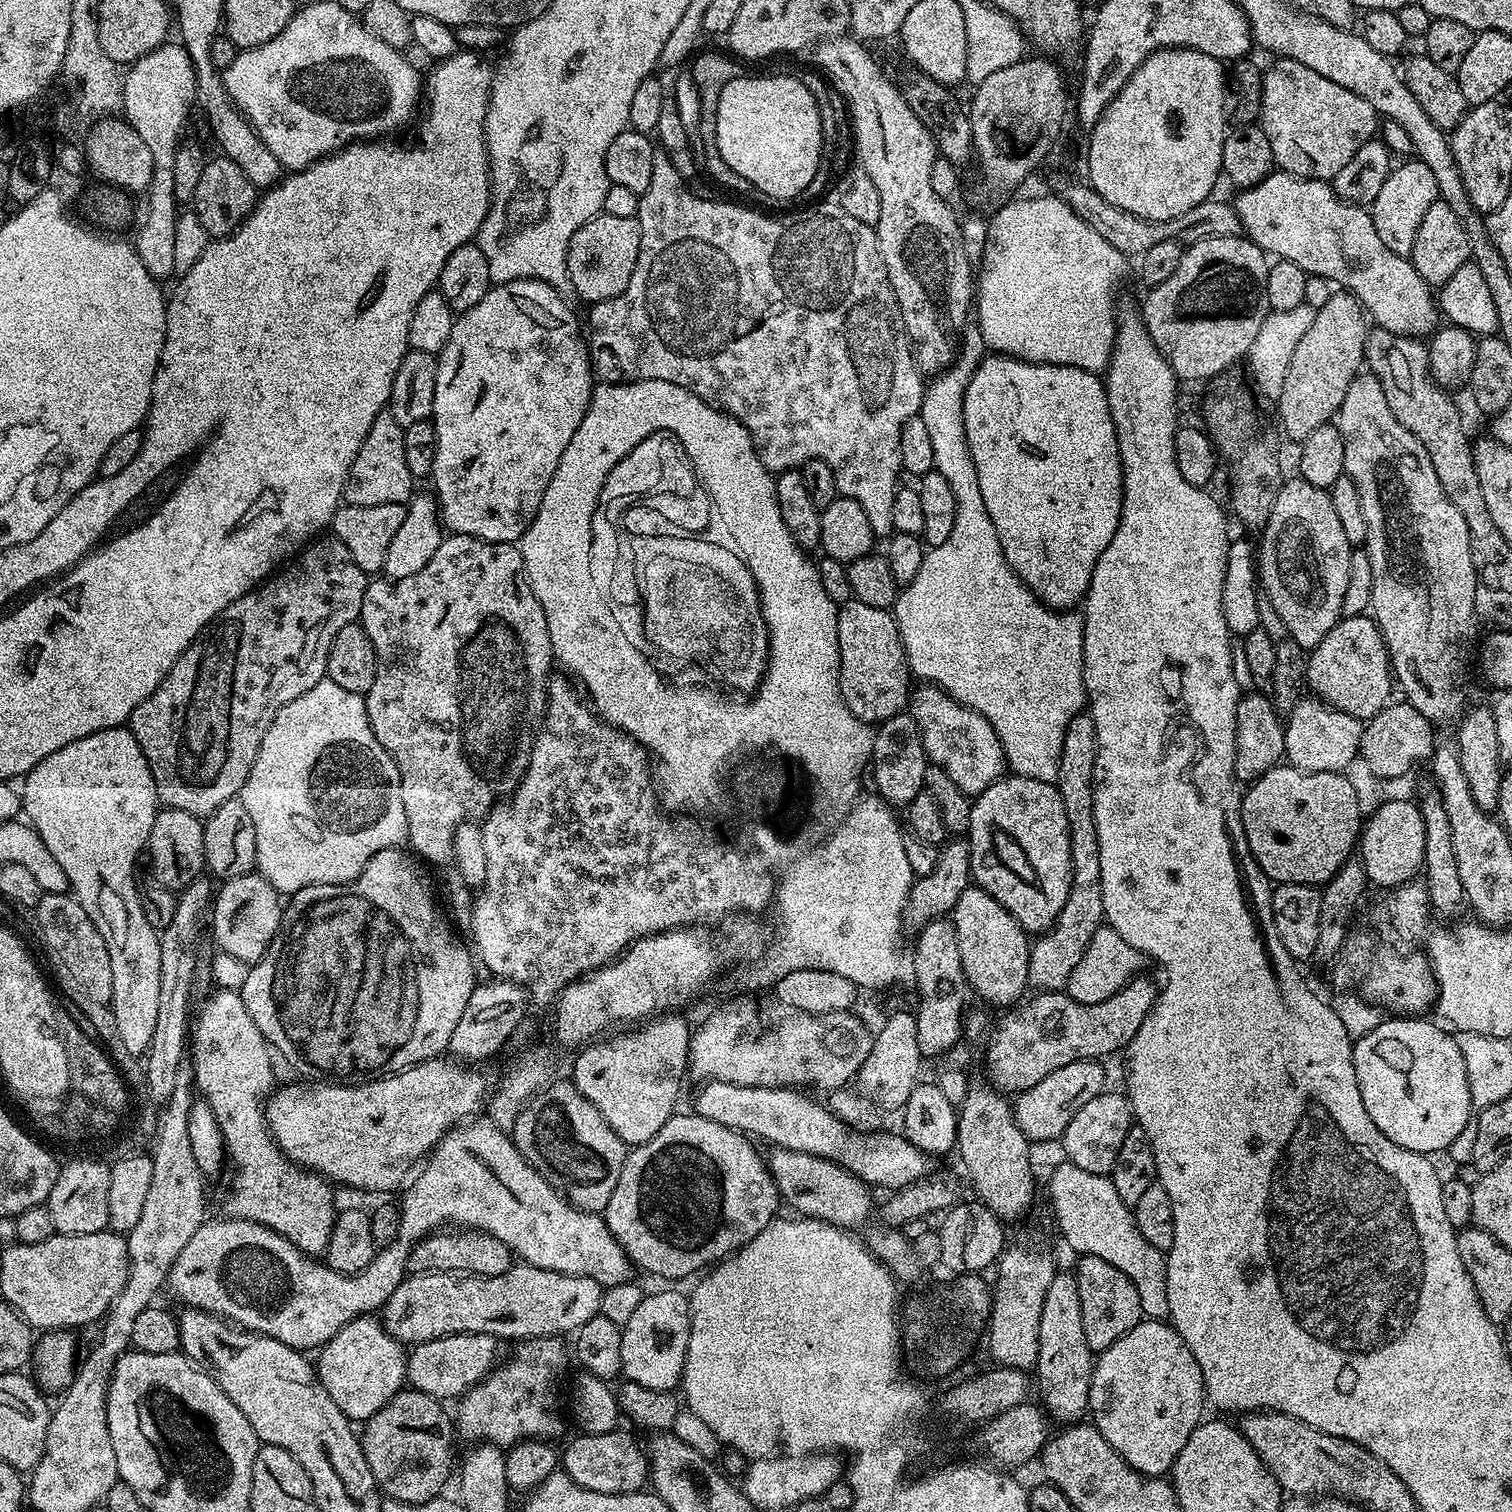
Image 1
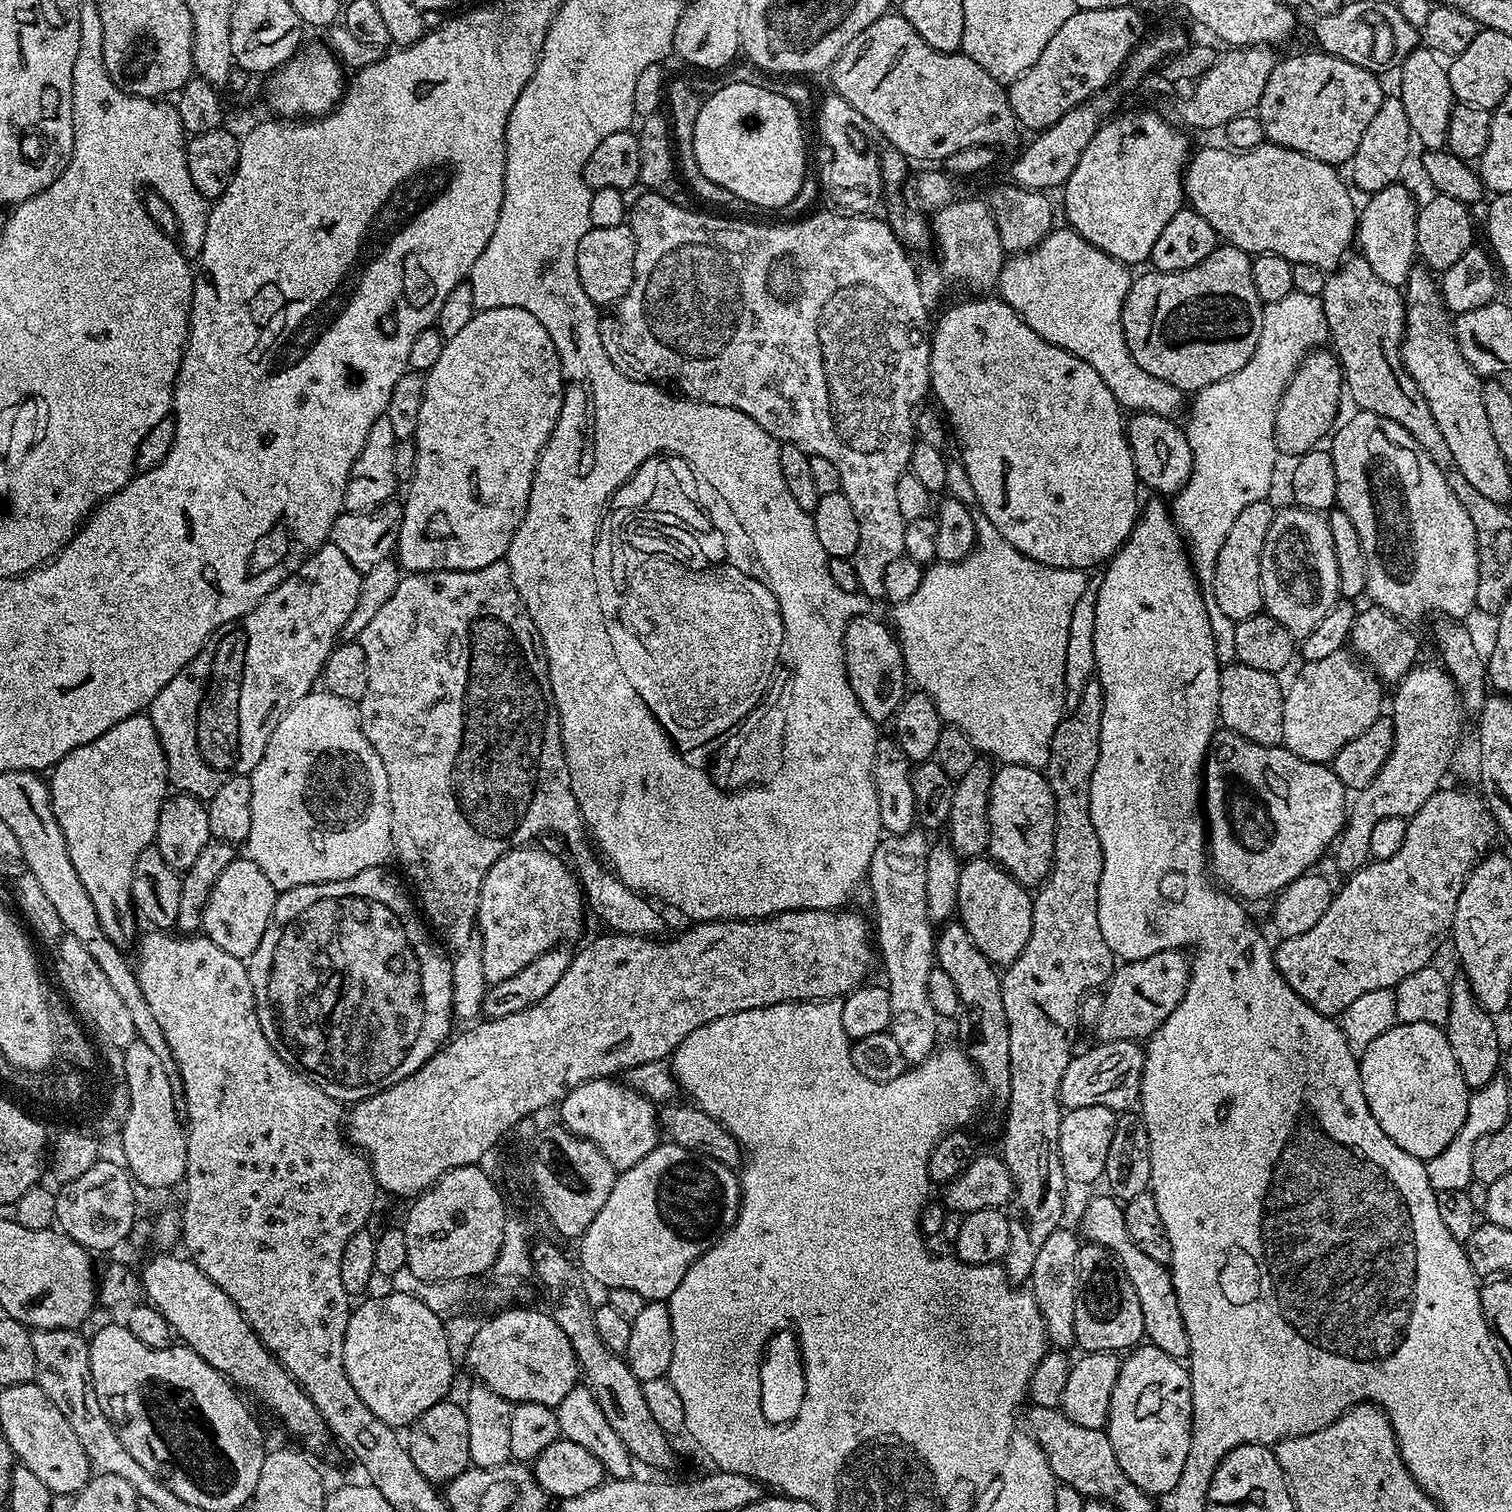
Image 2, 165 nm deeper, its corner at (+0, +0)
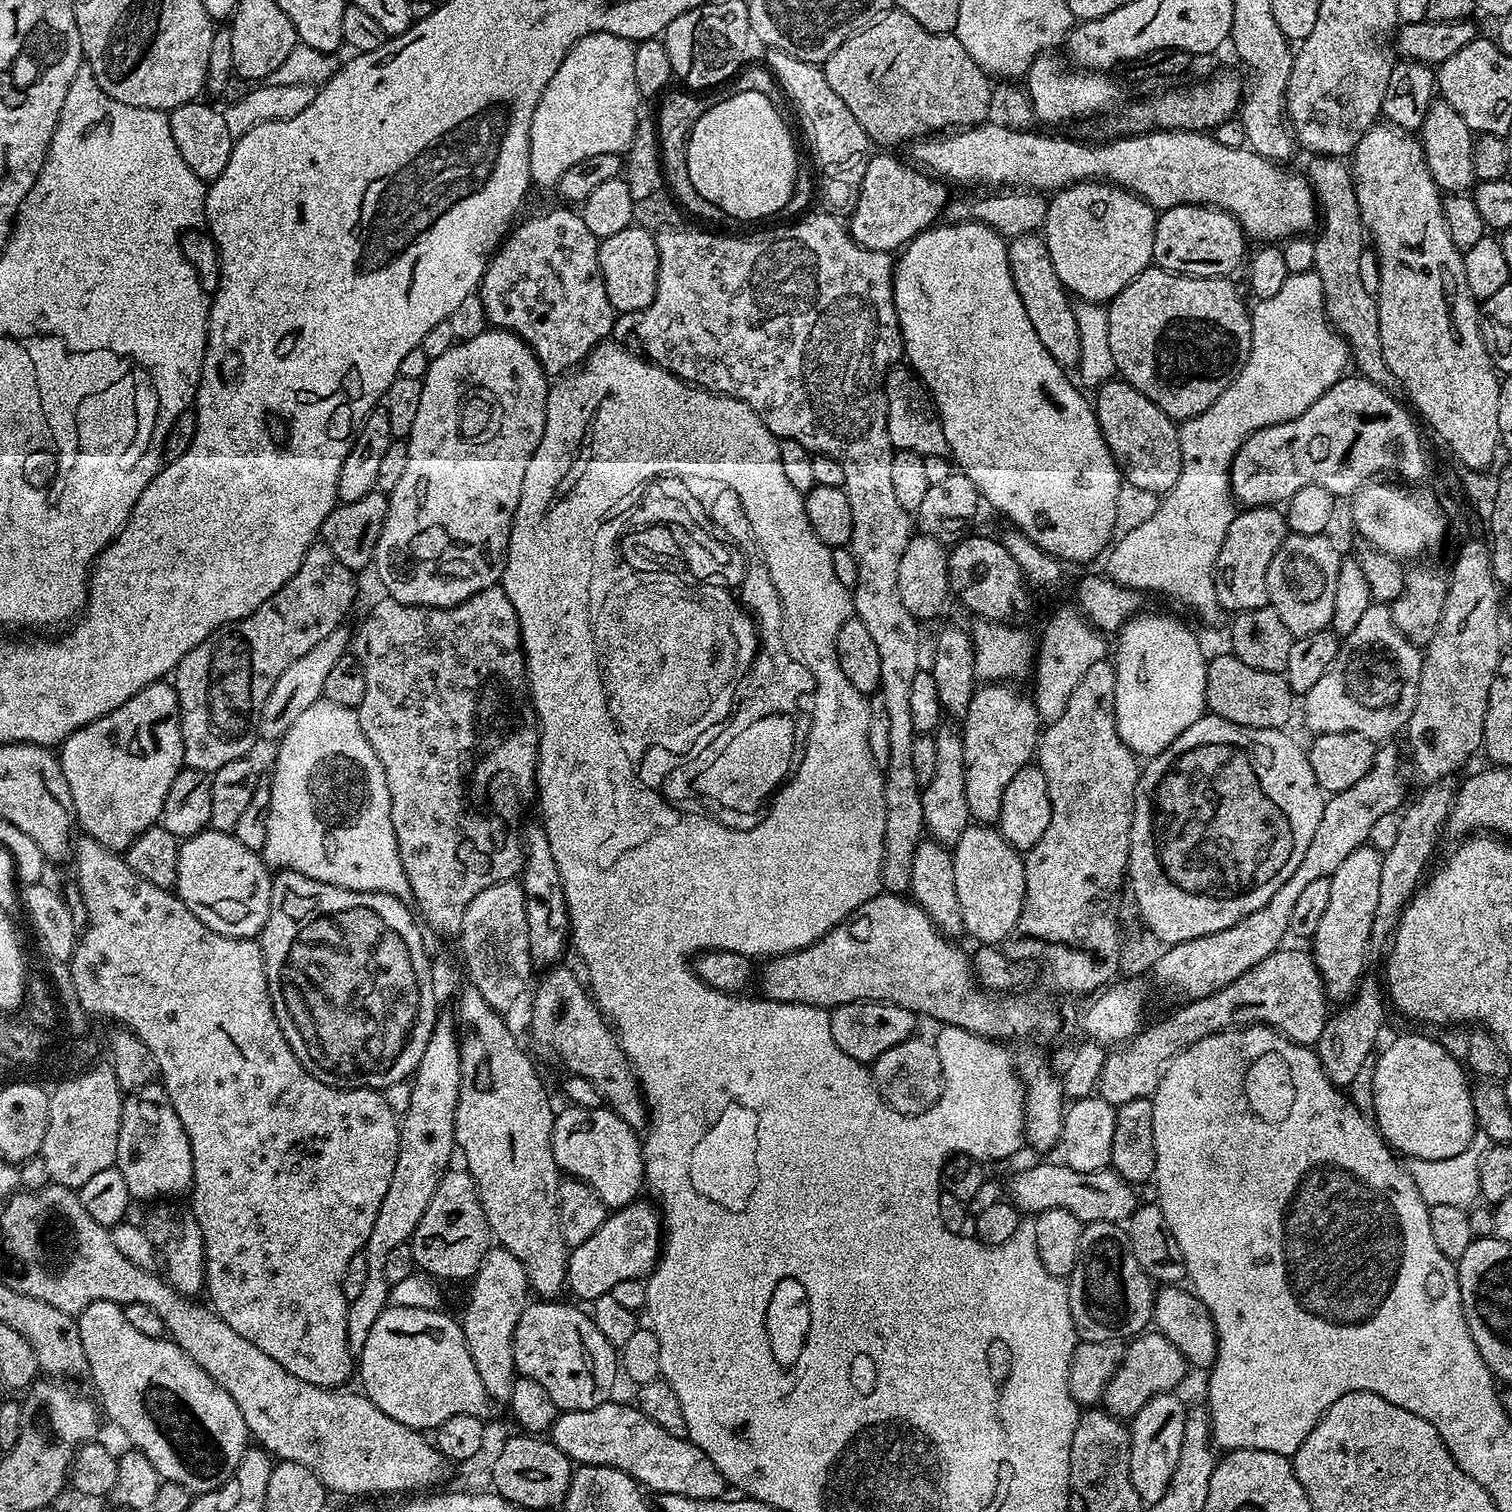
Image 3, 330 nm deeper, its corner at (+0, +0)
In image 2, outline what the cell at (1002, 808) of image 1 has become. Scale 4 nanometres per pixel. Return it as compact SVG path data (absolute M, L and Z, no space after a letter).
M1005 764L995 769L988 791L990 842L987 855L1025 886L1039 886L1048 877L1054 854L1056 803L1041 769Z

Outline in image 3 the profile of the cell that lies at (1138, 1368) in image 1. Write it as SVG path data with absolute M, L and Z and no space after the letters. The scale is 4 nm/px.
M1159 1392L1130 1421L1130 1482L1134 1482L1134 1490L1145 1505L1158 1502L1158 1498L1166 1494L1170 1478L1174 1478L1174 1466L1178 1466L1178 1454L1182 1451L1182 1430L1186 1430L1187 1413L1186 1404L1176 1394Z

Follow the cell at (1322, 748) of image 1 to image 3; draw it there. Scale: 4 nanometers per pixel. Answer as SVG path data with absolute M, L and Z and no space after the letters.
M1373 602L1366 614L1348 636L1343 637L1340 653L1334 658L1330 670L1318 678L1317 684L1310 686L1308 692L1303 693L1304 720L1312 734L1321 732L1357 732L1373 742L1388 742L1396 731L1403 729L1408 723L1410 714L1418 698L1418 682L1422 674L1424 657L1421 649L1412 644L1394 626L1392 609L1387 603Z

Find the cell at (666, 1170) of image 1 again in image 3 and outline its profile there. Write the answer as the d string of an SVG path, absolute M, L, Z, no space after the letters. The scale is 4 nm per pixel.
M633 1202L605 1215L602 1226L586 1242L569 1251L566 1288L577 1296L577 1301L591 1302L609 1295L618 1282L644 1280L655 1268L662 1251L662 1217L651 1203L640 1203Z

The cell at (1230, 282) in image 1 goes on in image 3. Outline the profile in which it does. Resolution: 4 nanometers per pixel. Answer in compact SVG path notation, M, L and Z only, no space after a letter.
M1149 266L1145 272L1138 274L1123 290L1107 305L1108 321L1110 322L1110 354L1114 354L1117 373L1134 390L1146 394L1158 410L1162 410L1172 420L1183 422L1202 414L1230 386L1230 382L1246 366L1250 358L1250 342L1252 341L1252 314L1249 305L1244 305L1245 293L1232 285L1227 276L1177 276L1175 272L1163 272L1161 268Z

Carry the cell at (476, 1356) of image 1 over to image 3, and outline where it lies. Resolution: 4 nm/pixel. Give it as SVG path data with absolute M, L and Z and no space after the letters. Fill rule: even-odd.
M548 1298L543 1302L529 1303L524 1309L524 1313L518 1318L518 1326L514 1330L514 1342L512 1349L514 1350L514 1366L519 1375L526 1378L534 1378L534 1382L538 1382L544 1387L550 1398L554 1398L557 1409L560 1412L573 1412L574 1410L594 1410L594 1406L602 1406L609 1403L612 1392L612 1383L616 1380L616 1372L618 1376L618 1352L610 1346L610 1342L606 1342L606 1338L602 1338L602 1334L596 1331L591 1315L587 1311L584 1312L575 1303L572 1304L556 1304L555 1299ZM580 1332L589 1332L588 1336L588 1352L584 1349L584 1340L580 1337Z

